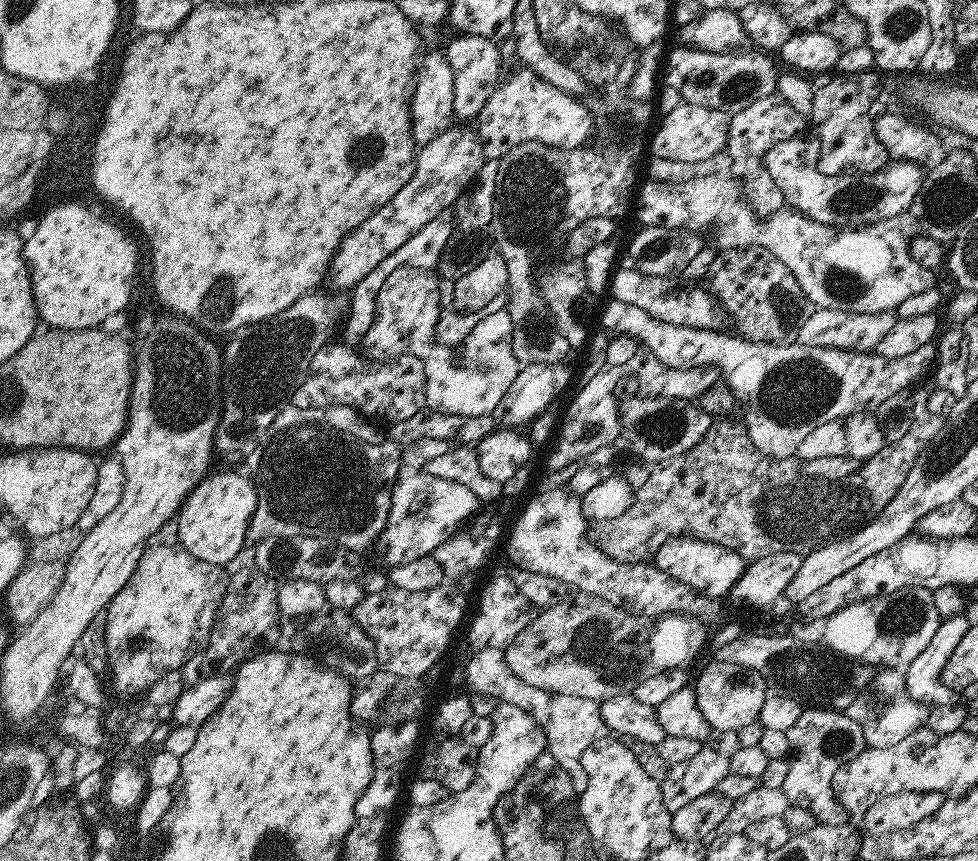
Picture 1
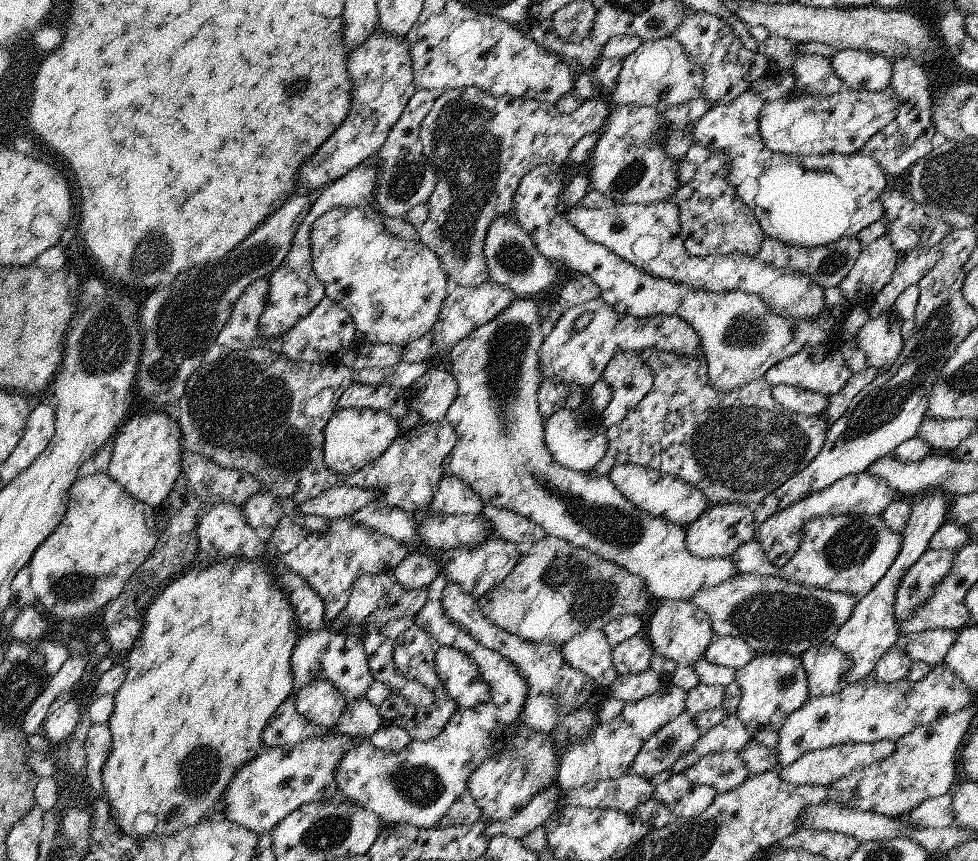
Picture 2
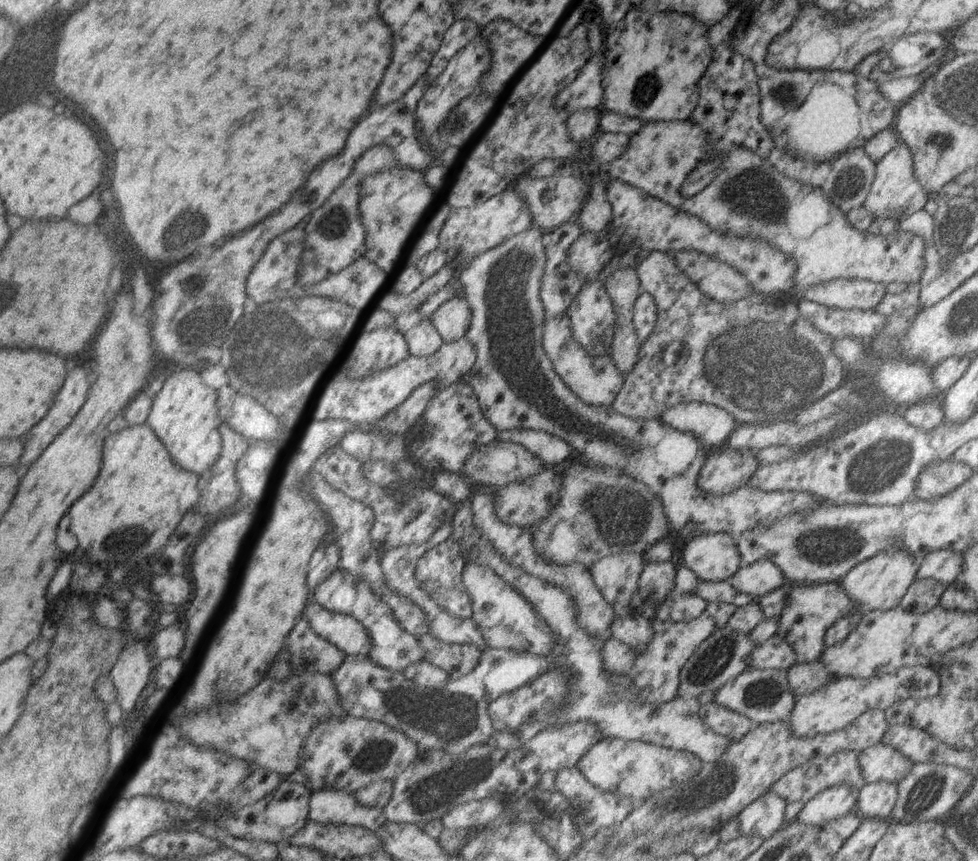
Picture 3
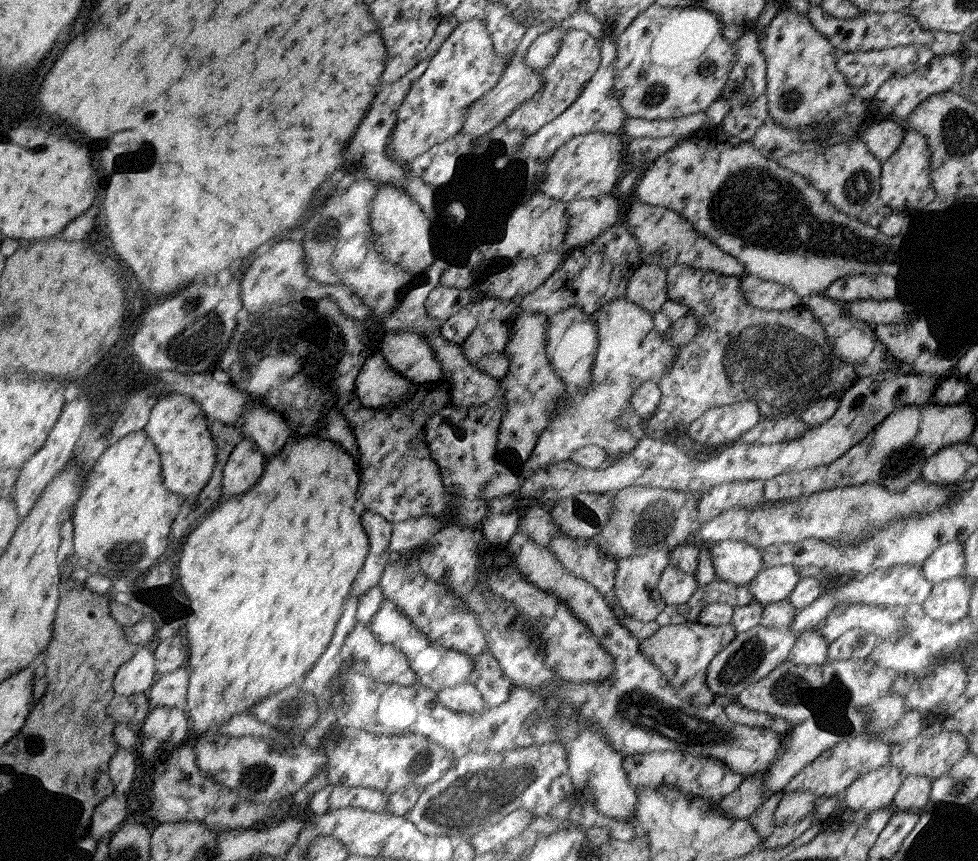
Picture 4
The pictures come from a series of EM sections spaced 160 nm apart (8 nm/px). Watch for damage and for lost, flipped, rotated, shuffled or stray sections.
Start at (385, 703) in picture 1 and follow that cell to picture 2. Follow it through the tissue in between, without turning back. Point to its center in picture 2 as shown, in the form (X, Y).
(417, 572)

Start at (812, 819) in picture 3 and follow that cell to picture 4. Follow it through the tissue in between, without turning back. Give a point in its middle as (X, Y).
(875, 791)

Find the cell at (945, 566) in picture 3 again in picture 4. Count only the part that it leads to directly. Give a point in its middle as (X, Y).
(947, 562)

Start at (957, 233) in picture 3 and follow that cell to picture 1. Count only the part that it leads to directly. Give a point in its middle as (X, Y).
(965, 451)

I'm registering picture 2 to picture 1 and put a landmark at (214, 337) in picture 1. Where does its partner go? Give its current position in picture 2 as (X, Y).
(146, 273)

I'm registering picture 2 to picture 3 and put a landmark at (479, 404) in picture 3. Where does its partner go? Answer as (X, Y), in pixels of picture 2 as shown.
(466, 477)

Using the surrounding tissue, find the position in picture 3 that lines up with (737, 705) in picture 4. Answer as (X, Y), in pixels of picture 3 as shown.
(709, 701)

